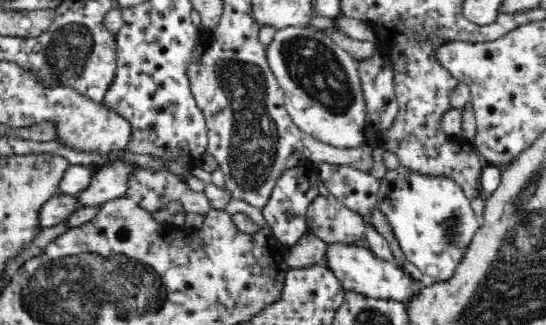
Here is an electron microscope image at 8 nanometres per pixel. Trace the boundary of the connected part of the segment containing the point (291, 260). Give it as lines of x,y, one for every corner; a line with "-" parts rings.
310,233
303,236
289,249
285,259
291,268
304,269
308,266
326,266
327,244

